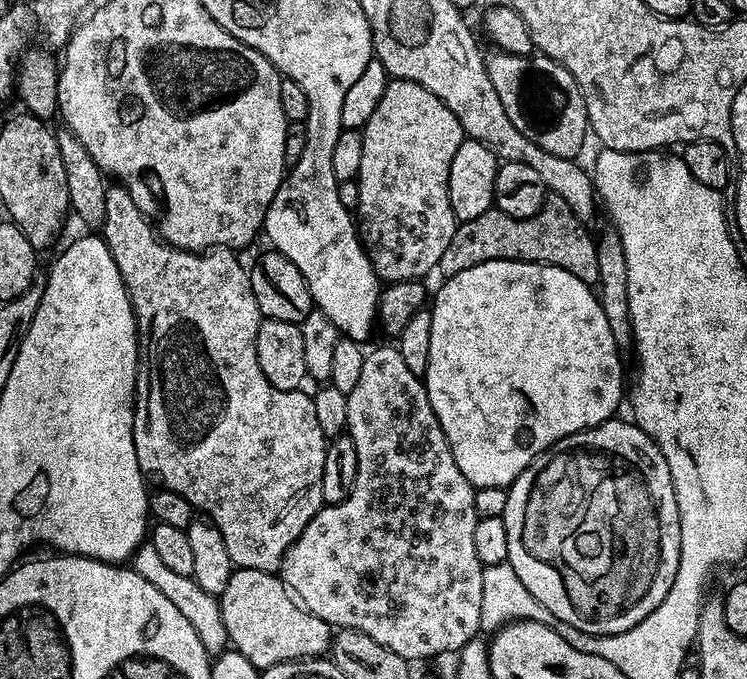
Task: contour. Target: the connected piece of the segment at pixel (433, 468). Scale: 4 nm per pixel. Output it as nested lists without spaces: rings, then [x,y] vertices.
[[[399,347],[376,348],[365,355],[362,362],[362,374],[358,384],[348,393],[348,427],[347,435],[351,436],[357,450],[357,477],[354,478],[353,489],[349,496],[338,505],[325,504],[314,518],[302,530],[302,534],[286,550],[278,569],[278,575],[284,581],[288,591],[300,601],[303,607],[322,618],[333,629],[349,628],[374,638],[374,642],[382,642],[386,650],[394,650],[403,660],[428,660],[438,658],[444,652],[459,653],[461,648],[477,639],[482,618],[482,574],[485,565],[481,564],[474,550],[474,526],[477,514],[474,510],[474,494],[476,489],[458,470],[458,462],[454,462],[454,454],[450,450],[450,442],[446,442],[446,434],[434,414],[434,406],[430,406],[428,389],[423,379],[415,376],[406,367]]]

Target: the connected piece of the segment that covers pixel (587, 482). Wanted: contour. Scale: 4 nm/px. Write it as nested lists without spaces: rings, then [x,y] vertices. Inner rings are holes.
[[[613,418],[585,432],[570,434],[562,438],[554,446],[550,446],[540,455],[535,456],[522,470],[522,474],[508,488],[506,510],[504,511],[504,525],[506,526],[506,546],[508,547],[507,564],[512,567],[514,574],[522,578],[522,586],[542,602],[556,620],[570,622],[570,626],[578,626],[578,630],[588,632],[591,636],[609,636],[618,634],[622,630],[630,630],[630,626],[638,626],[646,614],[650,614],[670,594],[670,586],[674,586],[674,578],[678,574],[680,561],[680,515],[678,502],[674,494],[674,482],[670,478],[670,466],[666,466],[666,458],[658,450],[645,432],[627,419]]]

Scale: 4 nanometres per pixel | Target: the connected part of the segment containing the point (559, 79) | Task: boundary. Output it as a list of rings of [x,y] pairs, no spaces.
[[[499,50],[485,55],[484,65],[490,74],[490,82],[494,82],[494,91],[498,98],[502,98],[502,110],[506,110],[506,118],[534,142],[542,150],[550,154],[558,154],[558,158],[567,160],[579,157],[579,152],[584,148],[584,139],[589,139],[590,129],[588,126],[588,115],[586,114],[586,102],[580,93],[578,82],[558,62],[551,60],[549,56],[533,54],[531,56],[512,56],[508,52]]]

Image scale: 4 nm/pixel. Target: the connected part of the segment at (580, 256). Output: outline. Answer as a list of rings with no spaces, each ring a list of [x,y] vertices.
[[[549,195],[545,200],[542,210],[530,218],[510,218],[510,214],[489,210],[486,214],[478,214],[478,218],[457,223],[454,230],[454,238],[450,238],[450,246],[442,253],[438,265],[439,271],[445,277],[458,274],[462,270],[470,270],[470,266],[482,266],[482,262],[494,262],[495,260],[525,260],[531,264],[553,264],[578,278],[589,286],[596,286],[599,282],[598,254],[596,253],[596,241],[593,233],[588,233],[589,225],[570,210],[569,204],[560,196]]]

